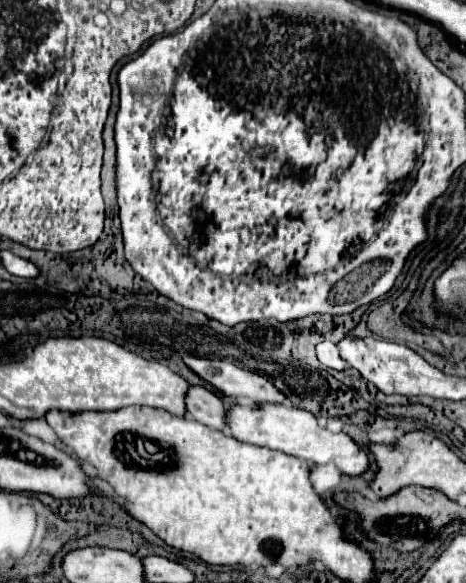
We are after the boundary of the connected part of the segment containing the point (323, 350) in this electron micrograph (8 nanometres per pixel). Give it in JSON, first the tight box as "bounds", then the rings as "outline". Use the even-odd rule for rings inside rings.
{"bounds":[316,342,348,372],"outline":[[[322,342],[322,344],[316,346],[316,352],[318,352],[318,360],[320,360],[324,366],[328,366],[328,368],[332,368],[332,370],[338,370],[338,372],[342,372],[342,370],[348,368],[346,362],[340,358],[340,352],[338,352],[338,346],[336,346],[336,344],[332,344],[332,342]]]}

